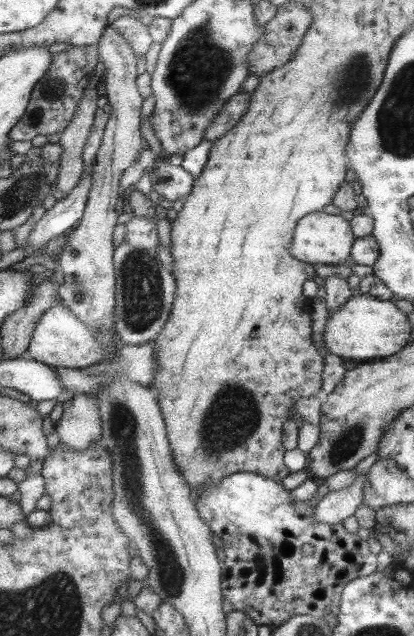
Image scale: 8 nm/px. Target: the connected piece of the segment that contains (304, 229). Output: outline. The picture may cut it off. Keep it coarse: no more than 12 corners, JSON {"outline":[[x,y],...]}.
{"outline":[[309,213],[289,250],[302,263],[349,262],[352,227],[337,215]]}

